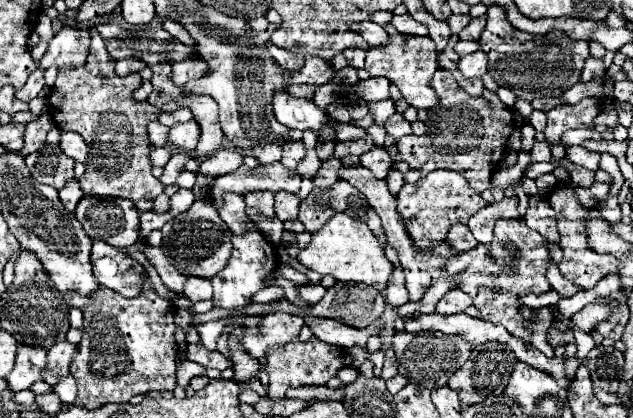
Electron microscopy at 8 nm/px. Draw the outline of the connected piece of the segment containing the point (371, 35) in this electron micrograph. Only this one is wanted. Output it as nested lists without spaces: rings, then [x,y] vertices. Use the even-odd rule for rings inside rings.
[[[366,20],[366,22],[360,22],[360,24],[348,24],[346,26],[350,32],[360,32],[360,36],[364,36],[364,40],[370,44],[370,46],[378,46],[378,44],[386,44],[388,42],[388,34],[384,32],[382,26]]]

